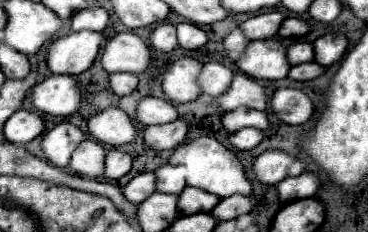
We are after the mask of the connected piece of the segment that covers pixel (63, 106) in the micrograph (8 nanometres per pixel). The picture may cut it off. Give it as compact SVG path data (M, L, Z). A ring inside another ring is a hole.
M52 74L32 90L32 104L36 110L52 116L70 116L80 110L84 94L72 76Z

